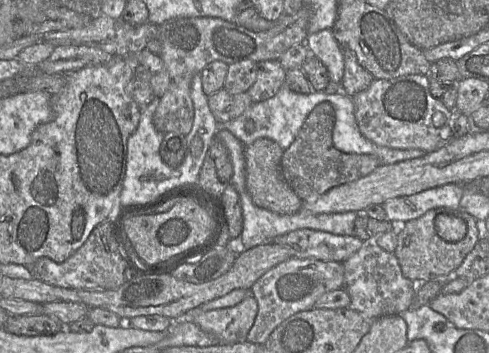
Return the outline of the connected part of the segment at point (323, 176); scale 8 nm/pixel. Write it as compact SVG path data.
M321 102L308 114L301 126L293 143L284 150L281 159L281 171L284 179L303 200L303 202L315 201L319 196L330 189L361 177L369 175L376 168L381 166L380 160L368 154L347 154L338 150L333 143L333 131L336 122L336 108L331 102Z

